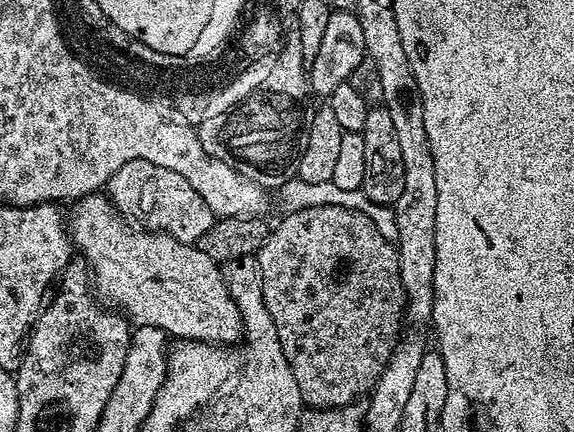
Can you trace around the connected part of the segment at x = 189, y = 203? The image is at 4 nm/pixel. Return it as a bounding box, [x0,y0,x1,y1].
[105,162,217,245]

